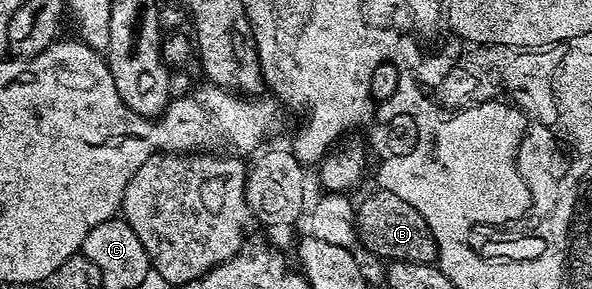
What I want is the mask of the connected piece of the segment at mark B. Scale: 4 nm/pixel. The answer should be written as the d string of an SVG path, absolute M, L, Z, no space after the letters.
M377 189L365 202L356 206L357 236L360 244L368 252L386 262L410 261L420 265L428 265L436 258L437 244L431 235L431 227L427 227L427 219L411 207L399 195L391 195L391 191Z

